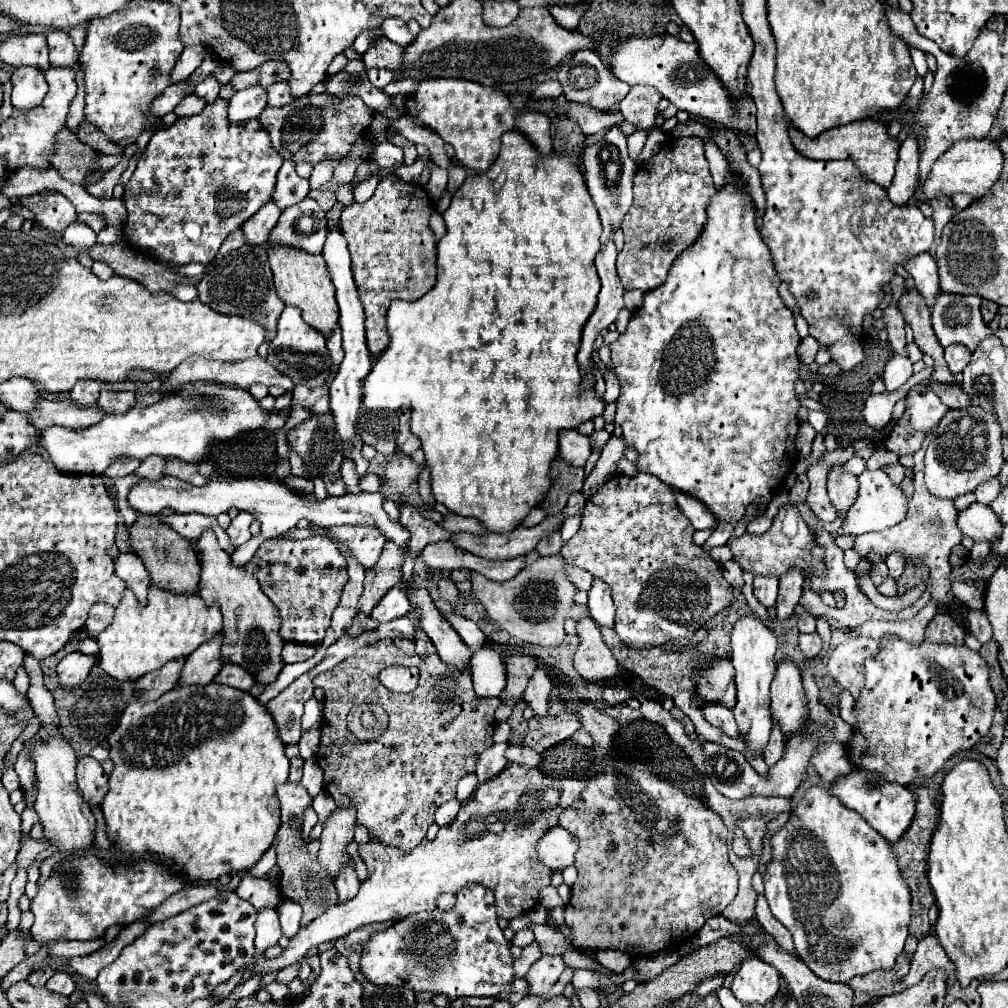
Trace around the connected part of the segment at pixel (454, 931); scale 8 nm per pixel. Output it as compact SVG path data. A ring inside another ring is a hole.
M468 885L456 893L454 907L450 911L434 909L414 913L406 919L400 919L396 925L380 931L378 935L366 941L362 957L360 957L360 971L366 979L374 985L396 985L406 987L414 993L426 991L434 995L446 995L450 1003L464 999L464 997L492 997L498 999L500 995L512 993L514 969L512 969L512 953L510 941L504 937L502 929L498 929L498 917L494 911L494 895L484 885Z

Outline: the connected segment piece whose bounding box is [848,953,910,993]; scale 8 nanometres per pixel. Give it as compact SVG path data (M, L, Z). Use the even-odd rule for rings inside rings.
M902 953L898 957L898 963L894 965L894 969L890 969L890 971L874 971L874 973L868 973L868 975L862 975L862 977L854 977L854 979L848 981L848 985L850 985L852 991L874 993L880 987L884 987L886 983L896 983L902 977L906 977L908 969L910 969L910 959Z

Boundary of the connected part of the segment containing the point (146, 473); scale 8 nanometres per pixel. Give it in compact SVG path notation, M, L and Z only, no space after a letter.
M146 457L142 461L142 467L138 467L138 477L144 477L144 479L160 479L164 477L164 465L166 465L166 459L162 457Z

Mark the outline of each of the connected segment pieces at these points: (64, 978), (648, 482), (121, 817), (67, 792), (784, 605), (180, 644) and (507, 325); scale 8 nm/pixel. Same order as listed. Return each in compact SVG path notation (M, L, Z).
M56 971L56 973L48 979L46 987L48 987L50 991L54 991L54 993L62 993L62 995L72 995L72 991L76 989L72 977L70 977L68 973L64 973L64 971Z
M636 473L632 477L628 477L628 475L614 475L614 479L610 479L604 487L600 487L598 493L594 495L594 499L590 499L586 503L584 515L582 515L582 525L580 525L578 533L562 545L562 551L560 553L562 553L562 557L570 565L582 567L582 569L590 571L596 579L602 579L602 581L606 581L610 585L612 597L614 597L614 603L616 603L616 625L614 625L614 629L620 635L620 639L628 647L634 647L634 649L650 649L650 647L668 645L668 643L674 643L674 641L678 641L682 637L688 637L696 629L704 627L720 611L724 611L726 607L730 607L730 603L734 599L732 585L722 577L722 567L710 557L710 553L706 553L702 547L698 547L698 545L692 543L692 533L694 533L694 527L686 519L686 515L680 511L680 507L676 503L676 497L674 497L674 491L670 487L666 487L660 479L654 479L654 475L650 475L650 473Z
M210 683L206 687L174 687L170 693L162 695L156 701L132 701L122 713L114 733L108 737L108 743L110 759L114 761L114 771L110 775L110 789L100 809L106 821L106 835L118 851L156 853L169 861L172 867L176 867L176 871L186 879L216 881L220 875L230 875L232 871L244 871L254 867L276 839L276 831L280 827L280 803L276 799L276 787L288 781L288 757L284 753L284 743L278 739L278 731L274 731L274 721L270 719L270 715L266 715L264 705L260 705L252 695L218 683Z
M56 731L46 743L40 743L38 735L26 741L26 745L32 745L32 757L36 761L36 775L38 775L38 797L36 797L36 813L40 817L40 823L44 825L44 839L52 843L58 853L60 851L82 851L88 849L94 843L94 831L96 831L96 817L90 811L90 805L84 803L82 795L78 795L78 785L74 777L76 769L76 755L70 743L62 739L60 731Z
M792 569L790 573L784 573L780 577L780 593L776 601L776 619L784 621L790 615L794 615L800 595L802 595L802 585L804 585L804 575L798 573L798 569Z
M150 587L150 605L138 607L134 593L126 589L122 603L116 607L112 625L98 635L98 665L118 681L134 681L160 669L172 659L192 655L202 643L222 631L222 613L218 605L206 607L198 595L174 595L158 587Z
M520 131L502 135L502 151L494 165L486 173L478 173L476 177L466 177L462 187L454 193L448 211L444 213L448 233L438 243L438 281L432 291L428 291L422 299L414 303L394 301L388 309L388 331L390 345L382 353L382 357L372 365L372 371L364 379L362 385L362 401L368 409L402 409L408 407L412 411L410 431L422 441L424 451L424 467L430 469L432 495L438 503L446 505L452 513L462 517L478 519L488 531L502 533L516 529L528 515L532 507L542 503L542 495L552 485L548 475L554 457L558 455L558 433L560 429L576 429L580 423L602 415L604 401L596 395L596 389L580 391L580 367L576 361L576 353L580 347L582 327L590 319L596 297L600 291L600 279L594 267L594 257L600 249L600 217L590 199L590 193L584 185L584 175L574 161L576 155L548 155L542 157L538 149L528 141L528 137Z

